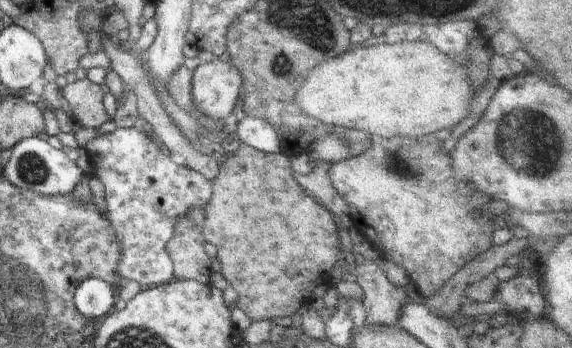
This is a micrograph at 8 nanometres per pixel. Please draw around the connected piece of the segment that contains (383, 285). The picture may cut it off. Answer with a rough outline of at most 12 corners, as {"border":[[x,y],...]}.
{"border":[[369,259],[355,274],[363,290],[365,326],[397,328],[410,299]]}

